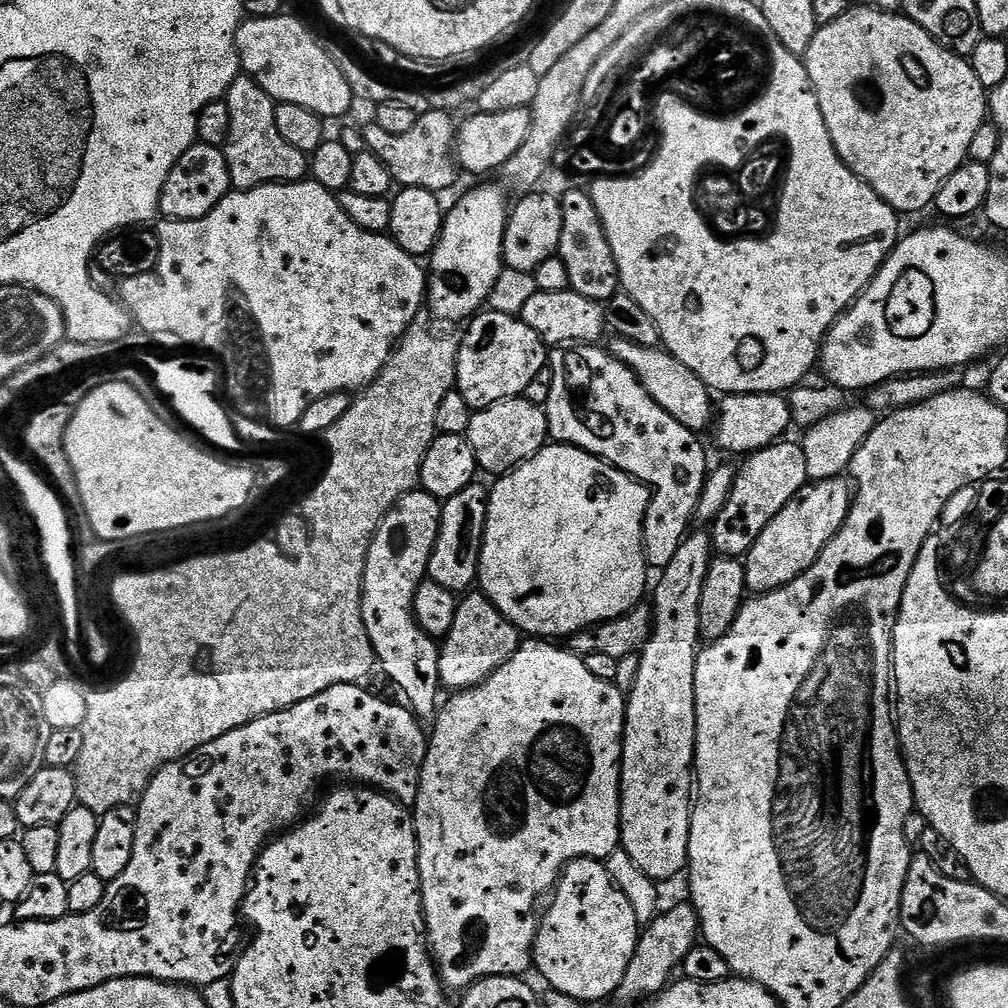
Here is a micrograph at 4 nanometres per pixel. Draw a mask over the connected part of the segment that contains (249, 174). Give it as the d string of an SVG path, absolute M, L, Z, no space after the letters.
M249 76L236 77L230 86L226 103L230 110L230 134L222 151L228 163L228 179L236 190L256 188L260 184L294 184L309 175L310 160L305 153L294 150L290 142L278 134L274 122L276 101Z

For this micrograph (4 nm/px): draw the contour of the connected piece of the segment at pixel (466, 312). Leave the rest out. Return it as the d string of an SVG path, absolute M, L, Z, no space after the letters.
M503 187L500 188L480 188L477 190L477 192L472 192L469 194L469 196L464 196L461 198L460 201L457 202L456 205L453 206L453 208L449 207L447 209L446 215L444 217L444 229L440 231L440 240L436 243L436 247L432 249L430 253L430 261L432 260L432 268L430 264L430 271L427 273L426 276L426 308L427 311L432 311L434 315L437 316L438 319L440 320L449 320L450 323L456 324L459 322L459 320L464 320L463 322L468 322L471 321L472 317L477 315L489 303L489 300L491 298L491 292L494 290L495 283L498 282L499 274L501 271L503 271L506 267L504 263L504 235L506 234L506 226L508 225L508 217L510 215L510 200L508 204L508 200L506 197L504 197L504 192L505 189Z

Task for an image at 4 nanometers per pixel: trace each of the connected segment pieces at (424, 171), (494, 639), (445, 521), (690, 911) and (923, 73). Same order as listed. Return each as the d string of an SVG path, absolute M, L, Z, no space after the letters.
M431 110L427 112L421 112L419 115L417 115L416 121L414 122L414 127L411 130L406 130L406 134L398 134L395 136L394 134L388 133L386 130L382 130L382 126L378 126L374 122L368 122L368 125L363 125L362 131L364 134L364 147L367 149L367 151L374 153L376 157L382 161L383 165L386 166L386 170L390 170L390 174L392 175L393 181L397 185L399 185L400 188L421 188L422 190L430 190L431 192L437 193L437 194L444 194L444 191L447 190L447 188L452 188L456 184L456 172L458 173L458 165L455 158L455 151L456 151L456 134L458 131L458 124L455 120L453 113L450 112L433 112Z
M472 590L467 593L457 603L456 613L454 614L454 626L450 626L450 634L443 637L442 643L439 645L440 650L440 682L445 689L463 690L466 688L474 688L477 684L481 684L486 678L490 678L492 674L501 668L507 660L516 653L516 649L522 643L522 633L520 629L514 627L509 620L501 614L488 597L479 590Z
M473 482L466 486L466 490L443 501L440 509L440 533L428 563L427 579L438 582L438 586L446 586L446 590L457 594L467 593L477 583L489 495L487 487L483 488L480 482Z
M691 903L676 904L669 912L661 911L651 924L640 933L640 940L634 950L634 958L630 958L630 966L626 966L626 974L618 986L614 1000L620 1004L636 1004L647 1001L664 991L673 979L672 971L683 965L686 954L696 947L700 919Z
M849 7L842 18L817 27L806 63L836 153L897 214L920 212L935 201L942 182L968 160L970 142L989 115L986 89L978 82L971 63L946 50L922 26L895 11Z

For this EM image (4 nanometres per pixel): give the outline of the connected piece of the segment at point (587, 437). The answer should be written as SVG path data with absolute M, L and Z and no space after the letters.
M572 344L571 346L557 347L550 356L550 373L551 372L552 381L548 384L548 404L546 403L549 437L551 437L555 443L574 445L584 452L590 452L592 455L600 457L601 460L608 461L608 463L613 464L615 468L618 468L620 472L628 474L631 484L647 486L650 489L648 513L644 519L644 556L648 559L649 569L664 569L670 562L670 558L674 558L674 554L678 554L678 546L684 541L685 536L687 536L690 531L690 525L688 525L688 523L693 523L696 514L696 503L698 502L700 491L710 471L708 460L704 457L704 448L700 445L701 437L697 435L697 433L690 431L686 426L682 426L682 422L678 422L678 418L670 418L670 414L666 414L666 410L662 410L662 406L658 406L658 402L654 402L654 398L650 398L650 394L646 394L642 382L638 382L638 378L632 371L618 358L614 358L611 351L604 349L603 352L600 346Z

